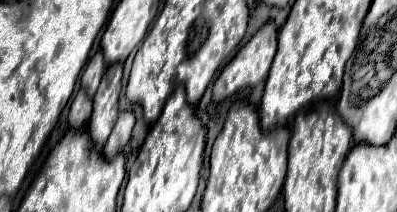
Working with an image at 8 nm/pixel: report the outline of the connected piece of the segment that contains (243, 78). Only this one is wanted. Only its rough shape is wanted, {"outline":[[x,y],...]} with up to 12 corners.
{"outline":[[270,20],[214,82],[214,104],[266,80],[278,28]]}

